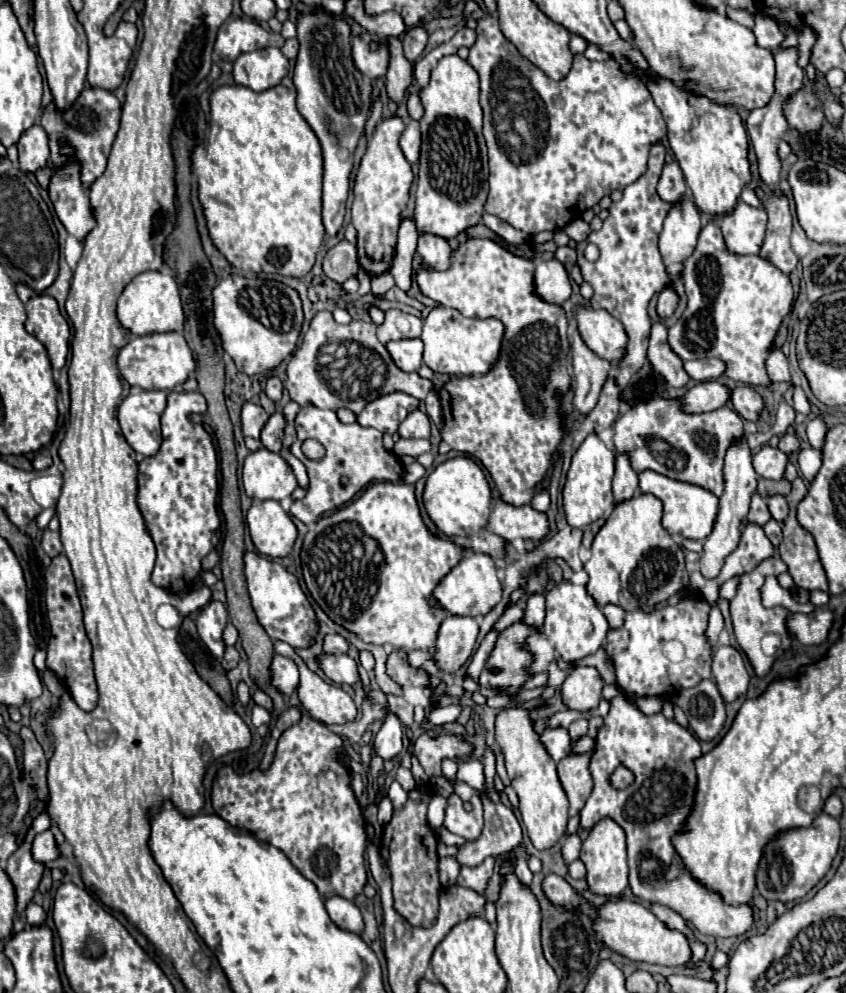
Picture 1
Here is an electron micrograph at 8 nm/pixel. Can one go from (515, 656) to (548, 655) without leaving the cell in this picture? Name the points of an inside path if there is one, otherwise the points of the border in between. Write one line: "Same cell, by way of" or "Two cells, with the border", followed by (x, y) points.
Two cells, with the border (530, 676), (526, 669), (530, 665), (531, 653), (523, 649), (523, 643), (536, 630)

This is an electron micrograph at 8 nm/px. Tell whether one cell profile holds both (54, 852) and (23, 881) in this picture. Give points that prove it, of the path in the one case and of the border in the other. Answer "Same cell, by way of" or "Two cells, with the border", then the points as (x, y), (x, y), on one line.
Two cells, with the border (48, 863), (34, 860), (32, 854), (32, 842), (38, 834), (41, 834), (42, 832), (45, 832), (46, 830), (50, 829)

